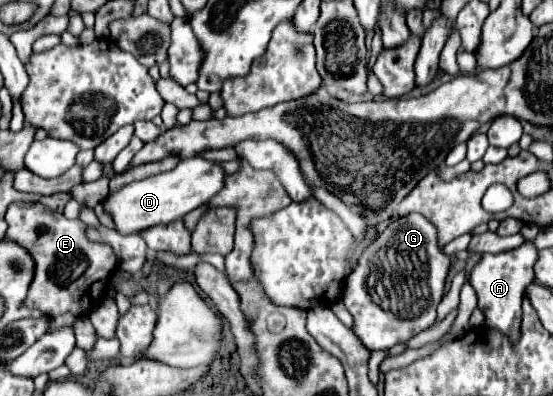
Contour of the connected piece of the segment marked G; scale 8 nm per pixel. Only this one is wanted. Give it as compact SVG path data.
M410 214L406 218L390 222L382 236L362 252L354 272L346 278L344 284L344 304L354 318L354 334L368 350L388 350L426 330L436 320L436 306L440 304L444 294L448 268L450 258L438 246L436 230L424 216Z

